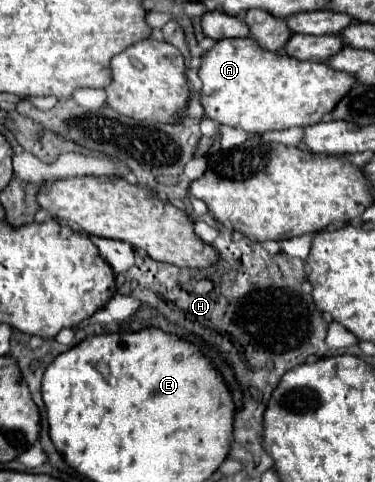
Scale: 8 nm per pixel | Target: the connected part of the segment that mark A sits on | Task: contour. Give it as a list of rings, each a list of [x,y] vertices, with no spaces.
[[[231,38],[231,40],[219,40],[215,48],[211,48],[205,56],[203,56],[203,64],[199,68],[199,78],[203,82],[203,90],[201,90],[201,104],[205,108],[205,118],[211,118],[213,122],[217,124],[227,124],[227,126],[233,126],[233,128],[243,128],[245,132],[249,134],[263,134],[263,132],[269,132],[269,130],[285,130],[285,128],[291,128],[291,126],[309,126],[309,124],[317,124],[321,122],[327,114],[331,114],[331,110],[337,106],[337,102],[355,86],[355,76],[349,76],[349,74],[343,74],[343,72],[337,72],[337,70],[331,70],[331,66],[327,66],[325,62],[301,62],[285,52],[269,52],[269,50],[263,50],[253,38]]]

